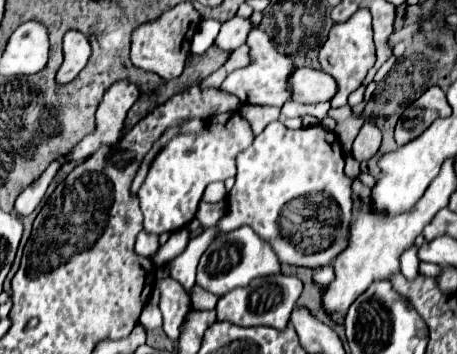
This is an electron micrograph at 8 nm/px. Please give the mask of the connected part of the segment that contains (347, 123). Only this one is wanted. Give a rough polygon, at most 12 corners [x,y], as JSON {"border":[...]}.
{"border":[[349,106],[331,108],[337,120],[335,134],[343,154],[351,154],[351,144],[363,126]]}

